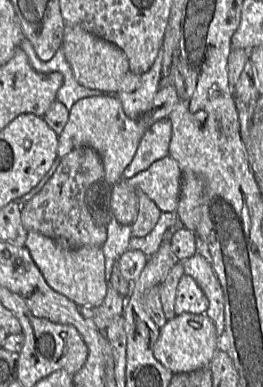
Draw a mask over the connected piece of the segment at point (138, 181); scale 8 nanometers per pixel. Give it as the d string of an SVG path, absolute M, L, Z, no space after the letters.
M170 156L155 161L146 170L127 179L130 186L145 193L161 210L176 211L183 170Z

